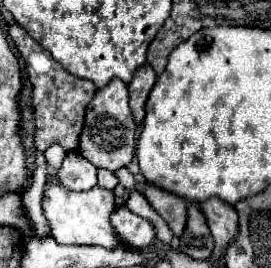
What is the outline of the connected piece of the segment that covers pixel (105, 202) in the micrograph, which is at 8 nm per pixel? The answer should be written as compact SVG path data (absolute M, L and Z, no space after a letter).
M59 184L45 186L43 210L51 224L51 236L59 244L87 244L87 246L103 246L103 248L125 248L125 242L111 228L111 214L115 212L115 194L113 190L93 186L85 192L69 192L59 188Z

